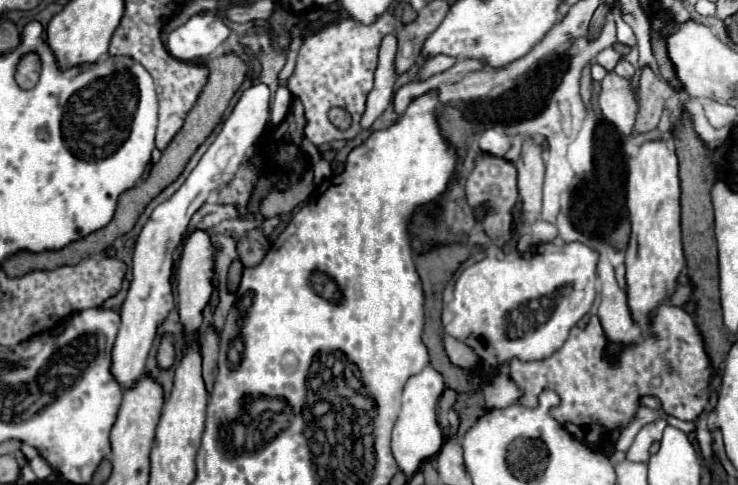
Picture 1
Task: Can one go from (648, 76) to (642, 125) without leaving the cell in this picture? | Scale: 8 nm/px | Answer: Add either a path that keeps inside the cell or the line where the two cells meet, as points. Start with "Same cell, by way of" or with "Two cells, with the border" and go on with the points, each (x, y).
Same cell, by way of (651, 101)

